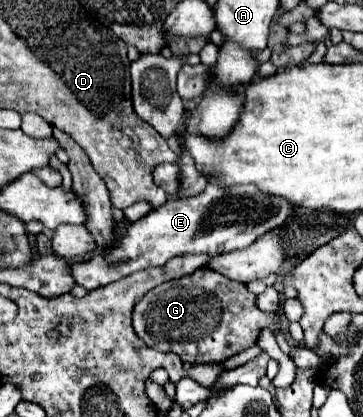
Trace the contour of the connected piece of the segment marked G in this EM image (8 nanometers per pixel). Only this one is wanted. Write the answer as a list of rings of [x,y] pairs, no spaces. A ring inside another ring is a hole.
[[[208,268],[152,288],[134,306],[134,332],[148,348],[174,352],[188,364],[222,364],[256,344],[262,328],[270,328],[274,314],[256,308],[256,296],[242,282],[234,282]]]

